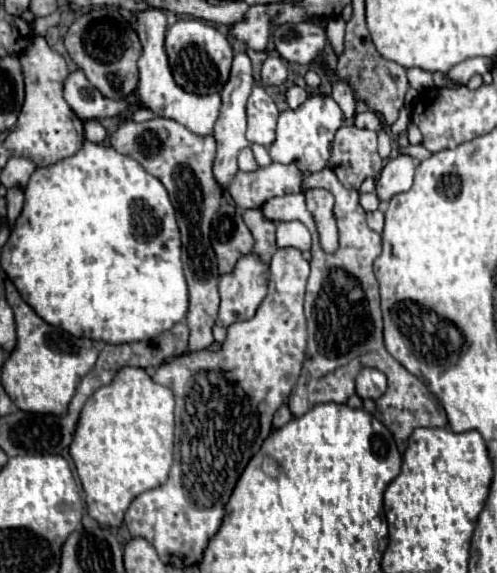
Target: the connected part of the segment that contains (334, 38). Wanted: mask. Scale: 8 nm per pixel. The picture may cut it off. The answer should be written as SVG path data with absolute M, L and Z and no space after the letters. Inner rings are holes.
M341 17L331 19L327 23L327 37L329 37L329 43L333 45L337 55L343 51L343 35L345 35L345 21Z

